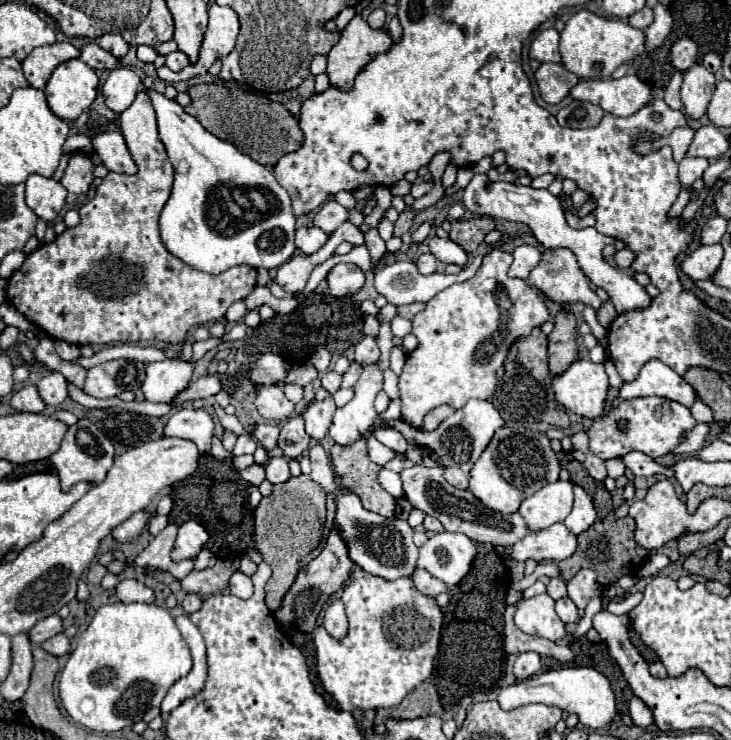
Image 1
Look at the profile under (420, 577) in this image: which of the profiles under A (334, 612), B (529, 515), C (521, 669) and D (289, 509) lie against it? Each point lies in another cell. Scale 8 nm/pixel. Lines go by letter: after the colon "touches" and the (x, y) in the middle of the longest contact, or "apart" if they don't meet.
A: apart
B: apart
C: apart
D: apart

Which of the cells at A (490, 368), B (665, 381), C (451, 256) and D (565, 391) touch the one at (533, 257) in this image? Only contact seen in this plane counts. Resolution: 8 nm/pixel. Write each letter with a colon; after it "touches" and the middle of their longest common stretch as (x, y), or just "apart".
A: touches (509, 268)
B: apart
C: apart
D: apart

